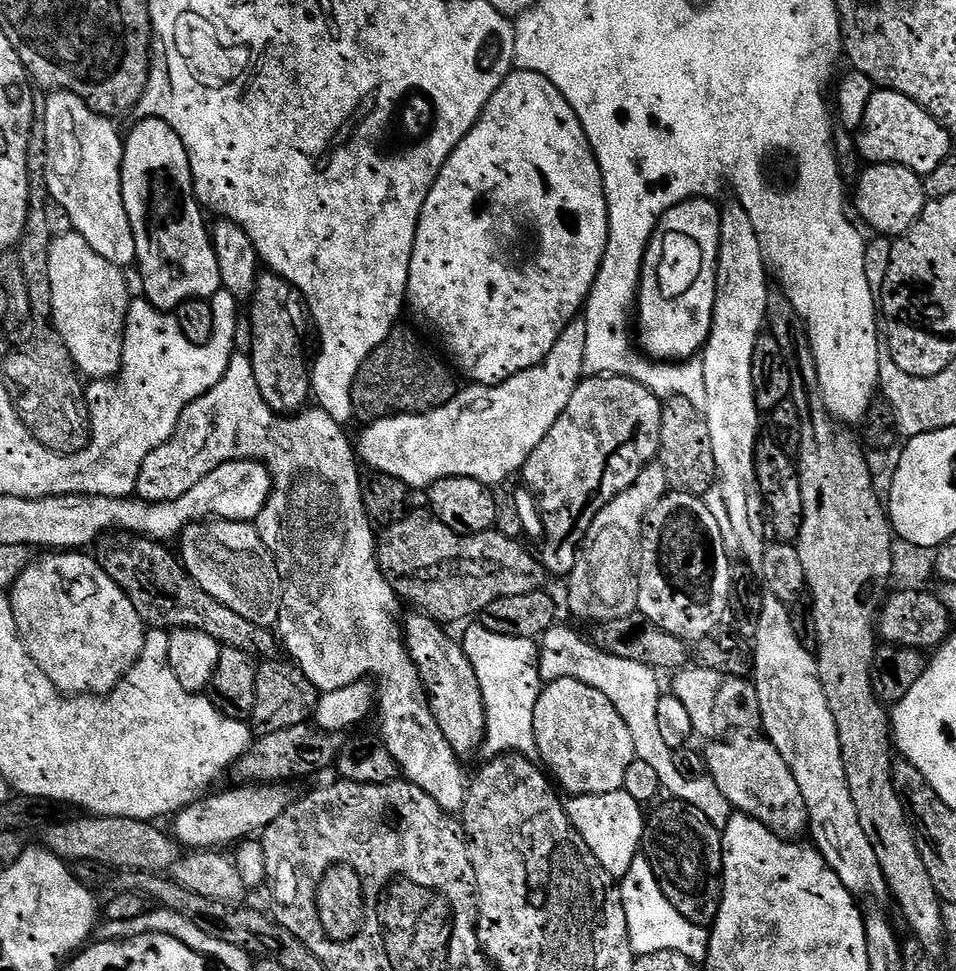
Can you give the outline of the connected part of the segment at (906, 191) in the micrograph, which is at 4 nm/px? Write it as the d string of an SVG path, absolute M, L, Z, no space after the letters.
M874 164L865 167L865 172L860 178L860 185L856 188L856 208L860 216L872 228L877 228L877 233L888 238L899 238L920 219L924 212L926 195L924 196L924 184L919 175L912 169L901 164Z

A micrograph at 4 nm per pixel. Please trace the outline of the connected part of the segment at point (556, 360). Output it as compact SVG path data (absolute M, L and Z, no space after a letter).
M577 318L572 321L571 324L565 328L564 333L560 335L560 338L554 350L547 358L540 364L535 364L532 368L527 368L525 372L519 372L518 375L510 377L508 380L504 380L500 384L472 384L471 386L465 387L463 394L459 395L458 398L448 400L440 408L435 408L429 412L417 412L415 415L410 417L379 417L373 419L368 429L360 436L360 442L358 440L358 456L362 461L365 469L373 468L373 473L382 476L393 476L398 478L404 484L407 484L409 489L416 490L427 490L432 487L434 482L438 482L442 478L450 478L451 476L461 476L462 478L474 478L478 482L487 484L489 486L497 486L503 480L508 480L512 475L519 473L523 469L524 464L528 461L529 454L536 449L537 446L542 442L542 438L546 438L546 434L551 431L552 417L562 415L566 410L566 406L570 402L570 398L574 394L577 384L582 379L582 373L585 371L583 366L583 350L586 344L586 326L584 325L583 319Z

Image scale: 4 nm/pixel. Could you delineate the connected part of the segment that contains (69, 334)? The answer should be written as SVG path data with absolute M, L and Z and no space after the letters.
M71 230L65 231L63 234L57 235L55 239L51 241L48 247L48 284L49 290L47 299L52 300L52 323L51 327L57 333L64 345L68 348L68 352L72 356L72 360L76 363L77 369L85 377L91 378L93 381L106 380L115 377L121 369L120 363L120 350L122 347L122 341L124 339L124 317L128 315L128 305L130 303L130 295L128 296L128 284L124 281L125 273L121 269L117 268L115 264L112 264L106 258L102 258L96 251L91 248L86 242L86 238L82 238L78 233Z

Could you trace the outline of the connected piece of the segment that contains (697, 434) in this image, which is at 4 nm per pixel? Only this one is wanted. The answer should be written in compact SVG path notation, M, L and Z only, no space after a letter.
M678 395L665 399L660 423L660 464L666 469L667 479L677 489L694 495L707 495L711 484L717 479L716 464L712 462L713 444L709 442L710 432L707 417L699 405L686 396Z

